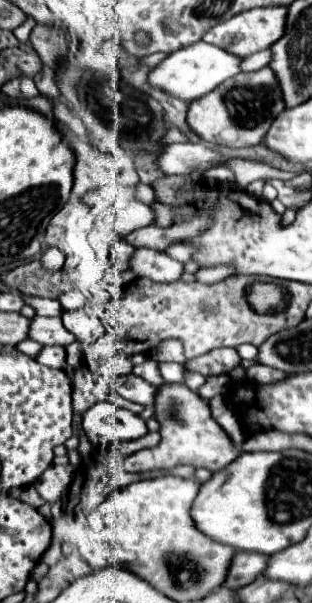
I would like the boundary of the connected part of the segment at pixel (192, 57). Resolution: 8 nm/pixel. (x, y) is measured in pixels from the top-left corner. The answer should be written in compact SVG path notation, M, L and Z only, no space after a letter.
M198 41L198 43L192 43L190 47L182 47L178 51L168 53L168 57L162 59L148 73L148 85L170 95L170 97L184 99L186 103L192 103L194 99L200 99L206 93L210 93L212 89L216 89L222 81L238 75L240 73L238 65L240 65L240 57L234 57L214 45Z

